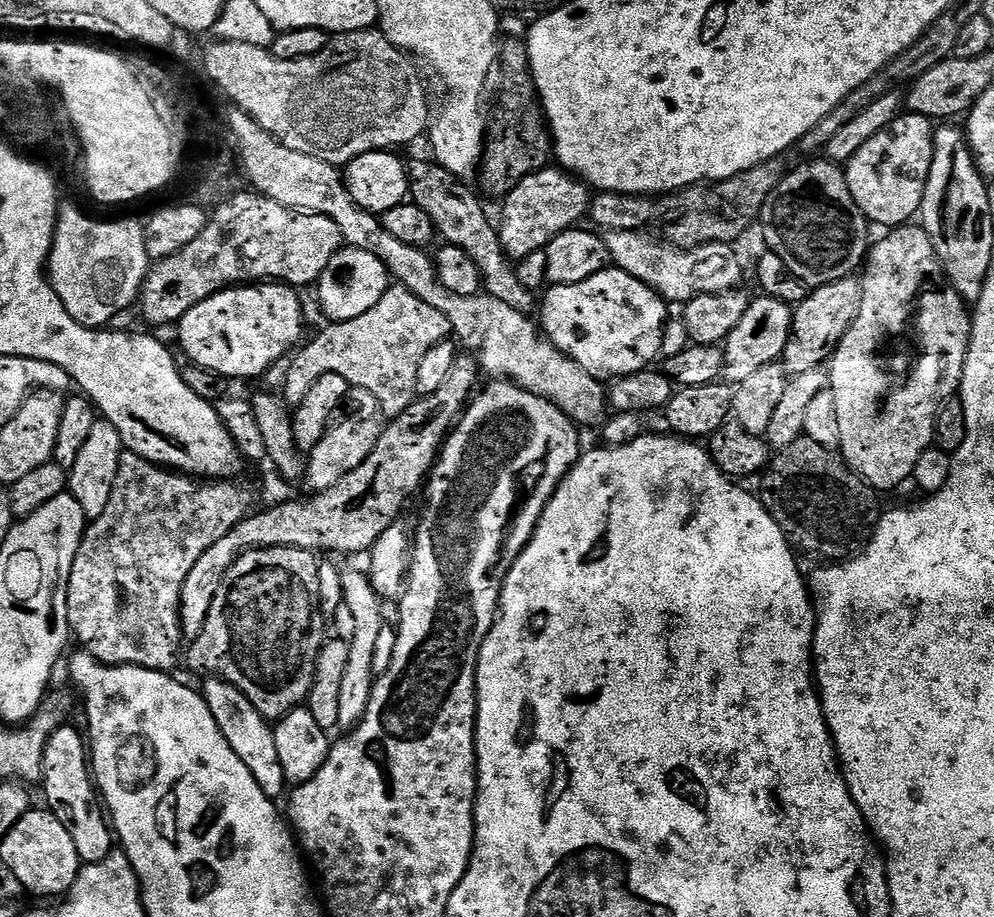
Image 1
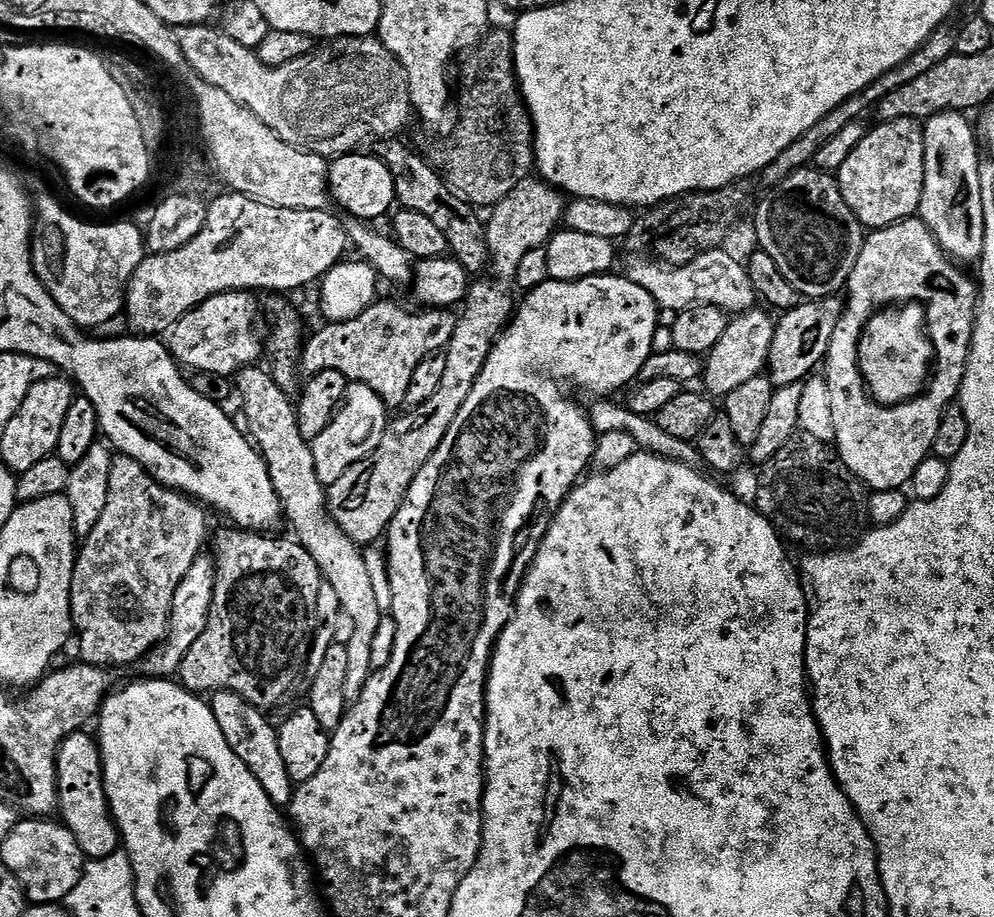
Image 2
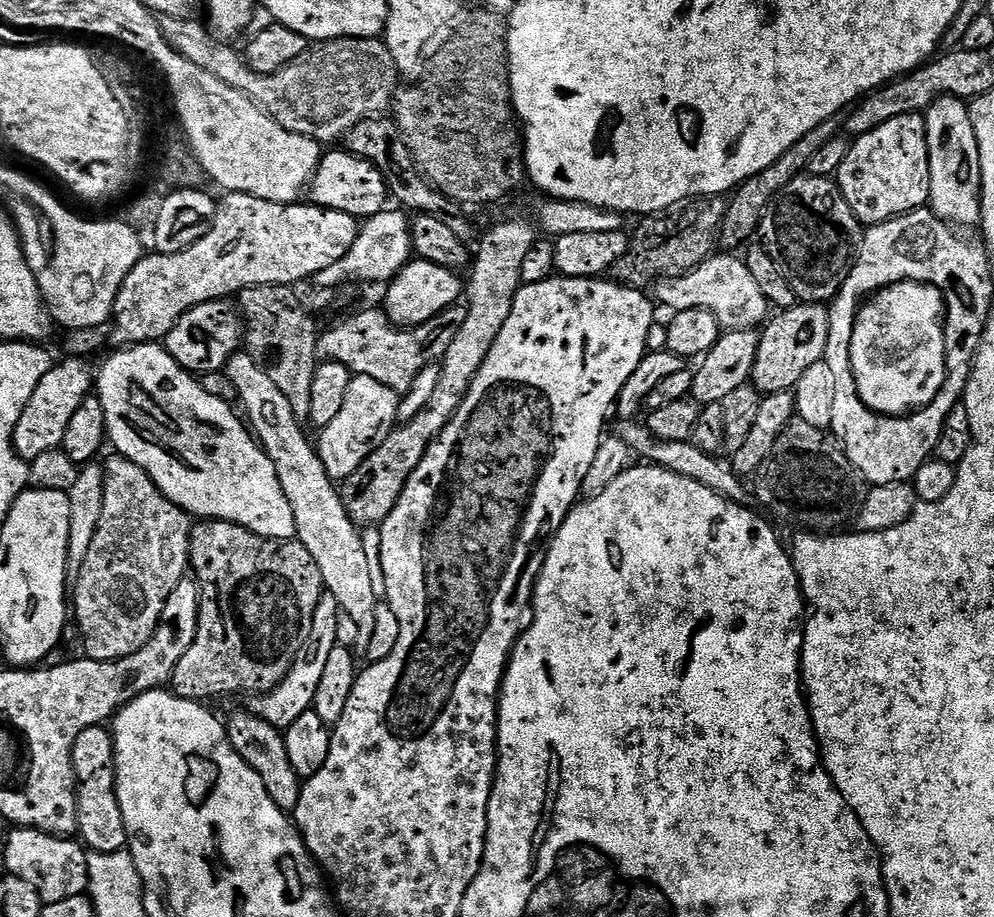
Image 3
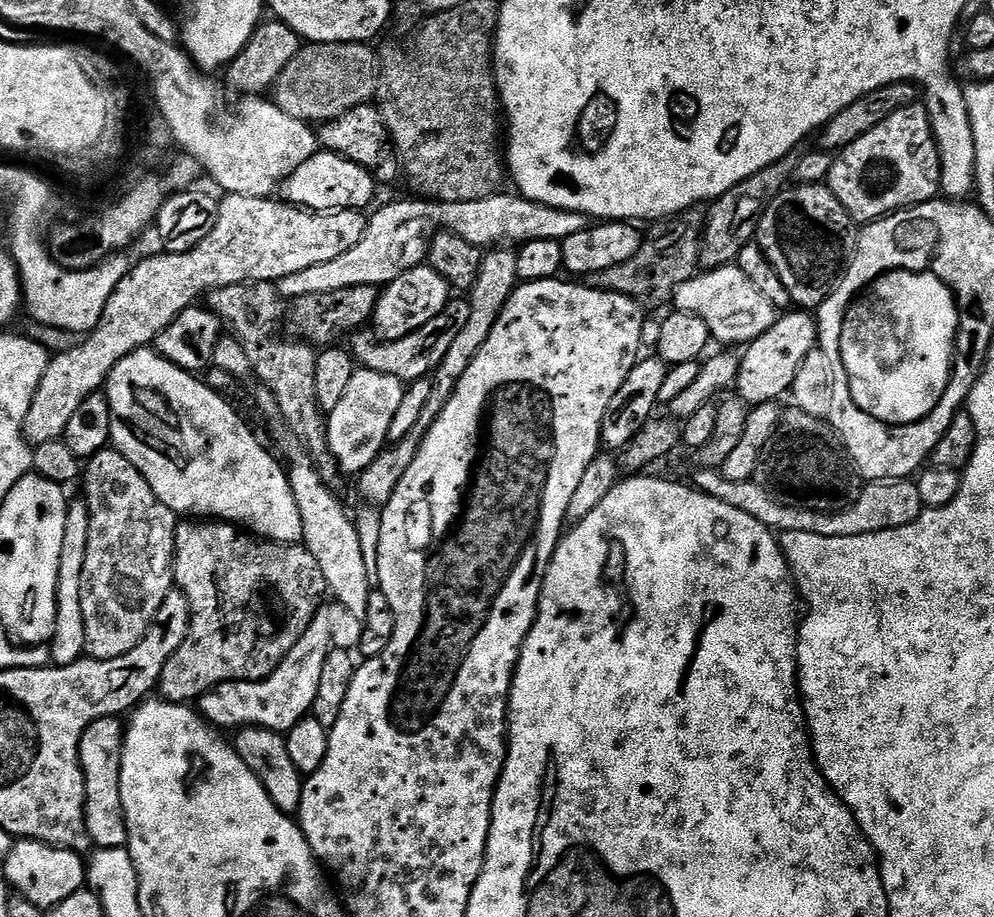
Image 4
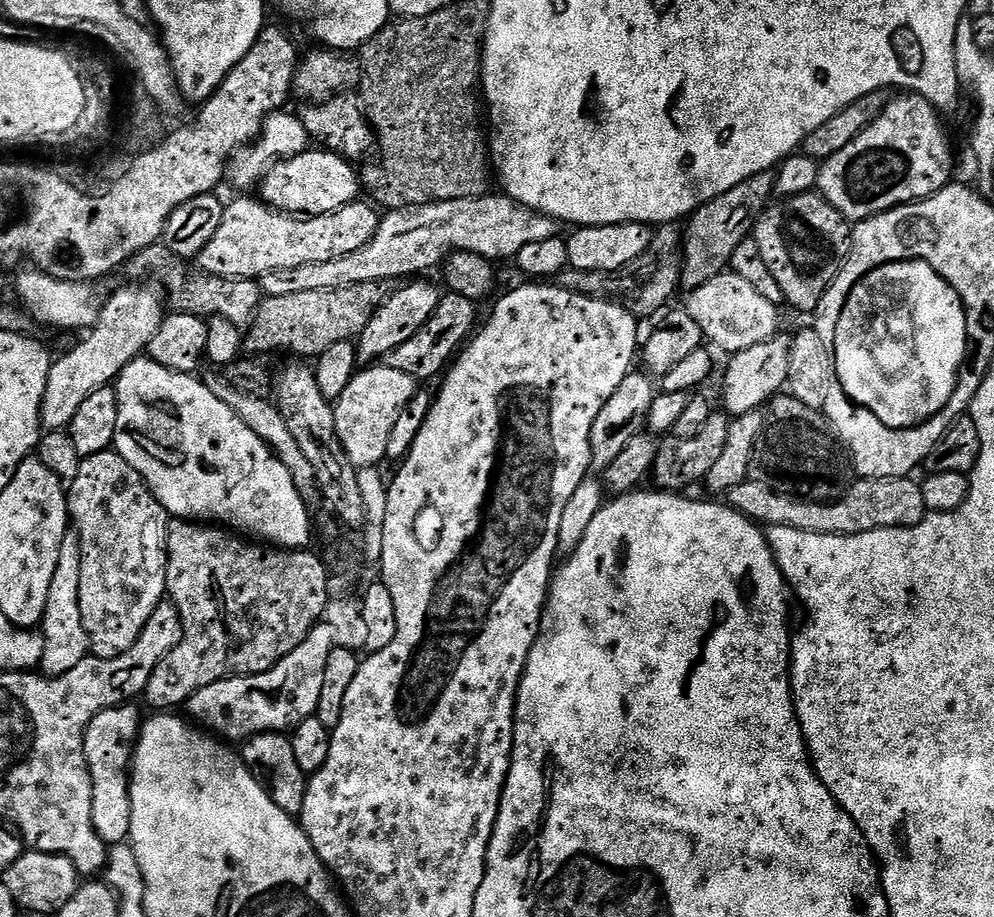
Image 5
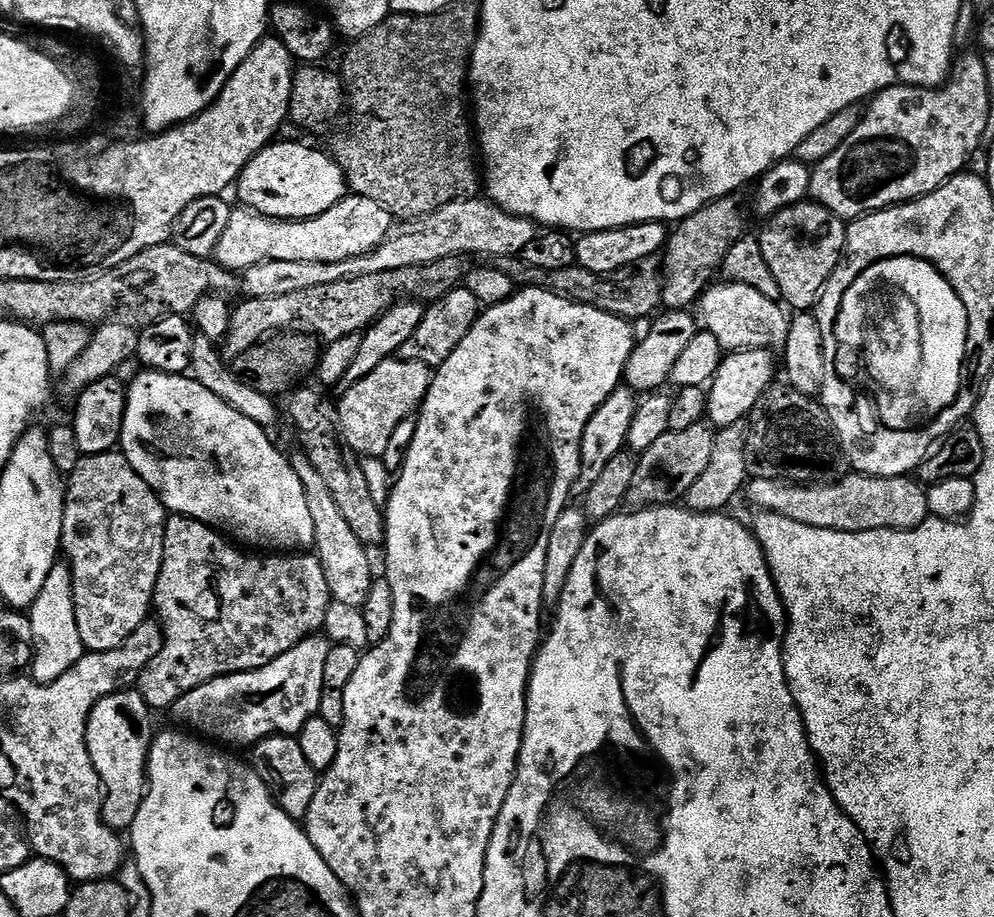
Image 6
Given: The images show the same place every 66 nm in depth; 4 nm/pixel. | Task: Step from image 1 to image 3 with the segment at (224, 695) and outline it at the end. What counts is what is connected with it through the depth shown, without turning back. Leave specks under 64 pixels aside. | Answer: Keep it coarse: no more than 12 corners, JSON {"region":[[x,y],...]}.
{"region":[[253,712],[227,717],[228,741],[262,778],[266,794],[295,813],[302,777],[284,732]]}

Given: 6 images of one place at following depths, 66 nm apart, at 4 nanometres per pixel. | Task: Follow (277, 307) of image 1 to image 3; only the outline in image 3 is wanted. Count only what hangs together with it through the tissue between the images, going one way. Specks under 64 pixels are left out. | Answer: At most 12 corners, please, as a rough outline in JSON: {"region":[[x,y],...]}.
{"region":[[235,303],[194,306],[163,347],[193,373],[225,367],[244,343]]}

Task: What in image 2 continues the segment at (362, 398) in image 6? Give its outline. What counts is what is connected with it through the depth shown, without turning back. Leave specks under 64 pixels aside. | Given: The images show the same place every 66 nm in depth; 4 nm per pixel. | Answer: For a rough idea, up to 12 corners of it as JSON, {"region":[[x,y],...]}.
{"region":[[349,383],[336,417],[311,441],[331,486],[382,442],[384,399]]}

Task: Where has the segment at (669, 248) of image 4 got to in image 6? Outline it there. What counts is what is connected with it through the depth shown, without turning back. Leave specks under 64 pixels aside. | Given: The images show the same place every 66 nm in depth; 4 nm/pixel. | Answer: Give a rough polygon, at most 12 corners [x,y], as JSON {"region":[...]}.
{"region":[[507,256],[517,286],[541,288],[629,322],[661,307],[662,264],[610,274],[538,270]]}

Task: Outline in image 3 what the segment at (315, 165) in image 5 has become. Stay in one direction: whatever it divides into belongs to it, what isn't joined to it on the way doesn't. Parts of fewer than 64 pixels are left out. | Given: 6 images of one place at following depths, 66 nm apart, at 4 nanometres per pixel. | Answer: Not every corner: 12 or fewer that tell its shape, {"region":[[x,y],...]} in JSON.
{"region":[[328,150],[310,181],[317,208],[385,211],[388,181],[347,150]]}

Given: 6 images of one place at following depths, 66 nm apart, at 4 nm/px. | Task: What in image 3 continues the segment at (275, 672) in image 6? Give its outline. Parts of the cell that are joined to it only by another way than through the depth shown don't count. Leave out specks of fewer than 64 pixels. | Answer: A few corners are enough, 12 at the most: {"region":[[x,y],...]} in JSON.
{"region":[[321,596],[286,678],[247,711],[287,730],[313,707],[341,609]]}

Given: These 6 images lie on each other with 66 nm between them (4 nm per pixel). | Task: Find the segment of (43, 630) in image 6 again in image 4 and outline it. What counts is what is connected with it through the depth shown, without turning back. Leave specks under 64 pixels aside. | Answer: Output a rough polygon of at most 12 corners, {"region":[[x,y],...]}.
{"region":[[83,498],[68,505],[58,562],[53,665],[85,655],[82,566],[90,542]]}

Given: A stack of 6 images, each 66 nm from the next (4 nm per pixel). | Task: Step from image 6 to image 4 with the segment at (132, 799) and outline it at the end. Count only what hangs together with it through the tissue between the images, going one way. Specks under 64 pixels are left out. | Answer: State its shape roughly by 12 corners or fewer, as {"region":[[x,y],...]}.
{"region":[[98,718],[80,739],[86,830],[128,842],[120,789],[126,728]]}

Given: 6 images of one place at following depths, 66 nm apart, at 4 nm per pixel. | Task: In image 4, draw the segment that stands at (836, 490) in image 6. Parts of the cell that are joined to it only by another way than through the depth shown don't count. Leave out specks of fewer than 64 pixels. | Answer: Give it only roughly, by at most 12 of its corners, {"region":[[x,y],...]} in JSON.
{"region":[[700,468],[700,491],[773,533],[826,538],[910,526],[924,511],[916,480],[870,480],[840,512],[775,500],[755,479]]}

